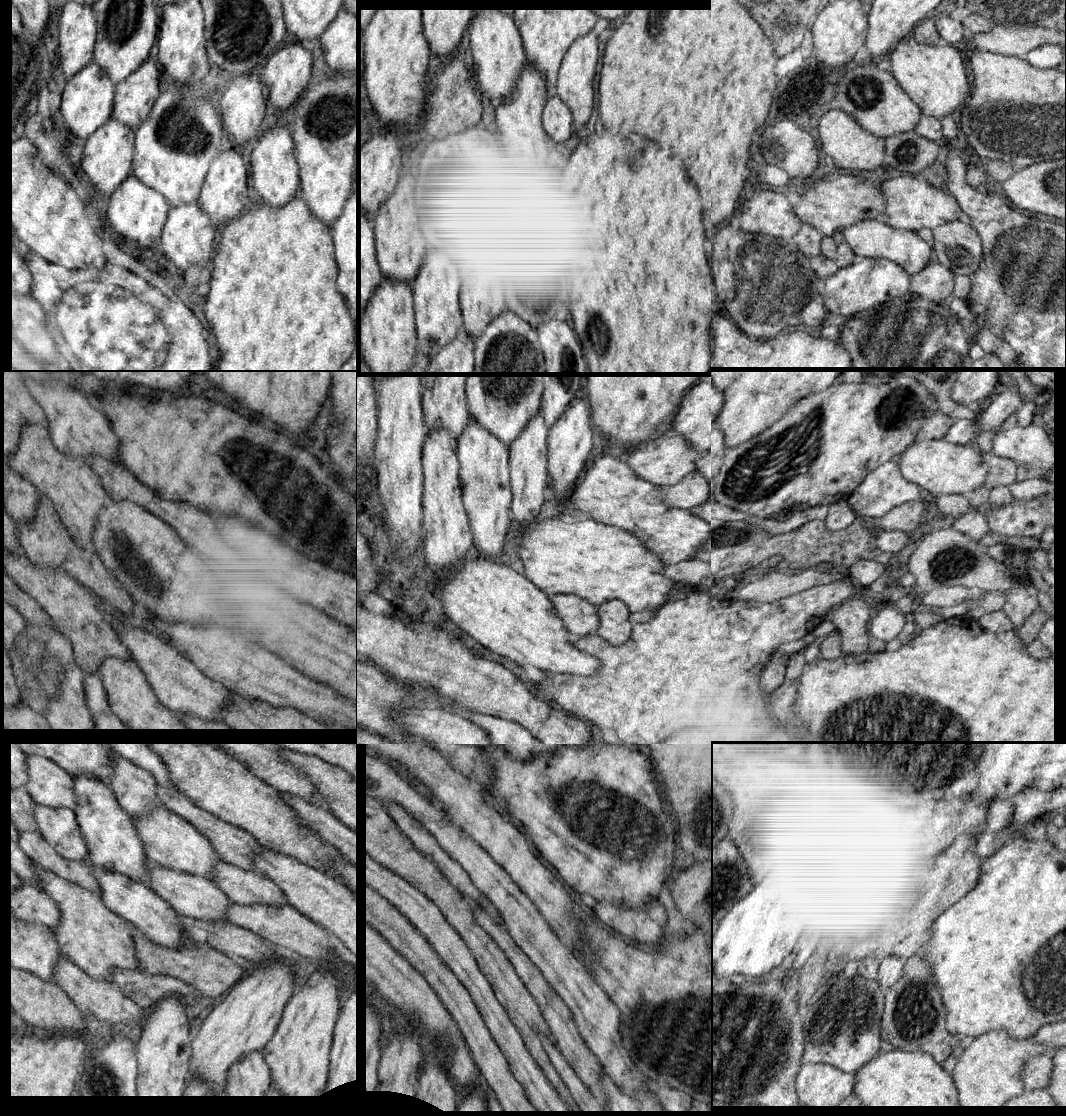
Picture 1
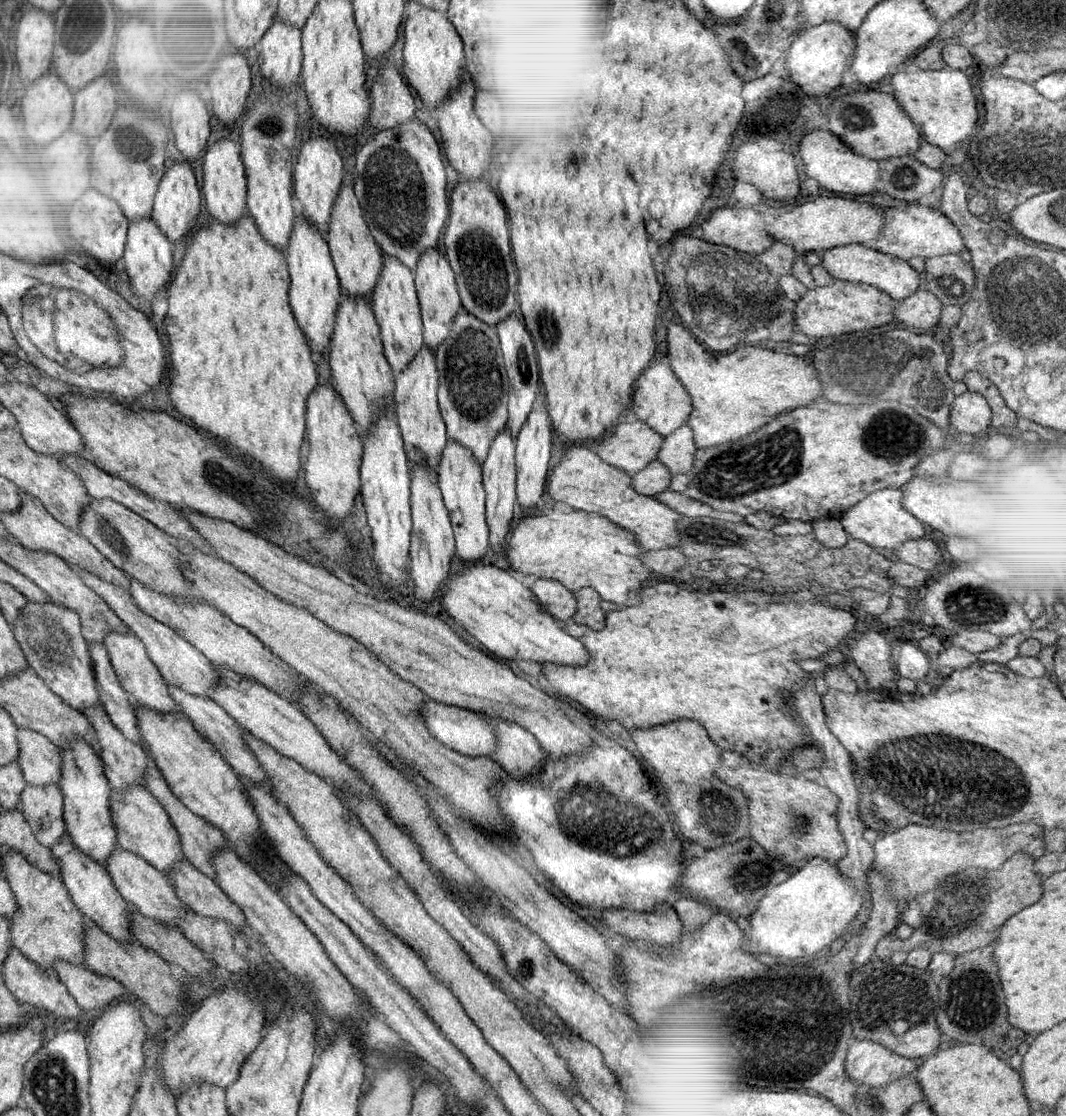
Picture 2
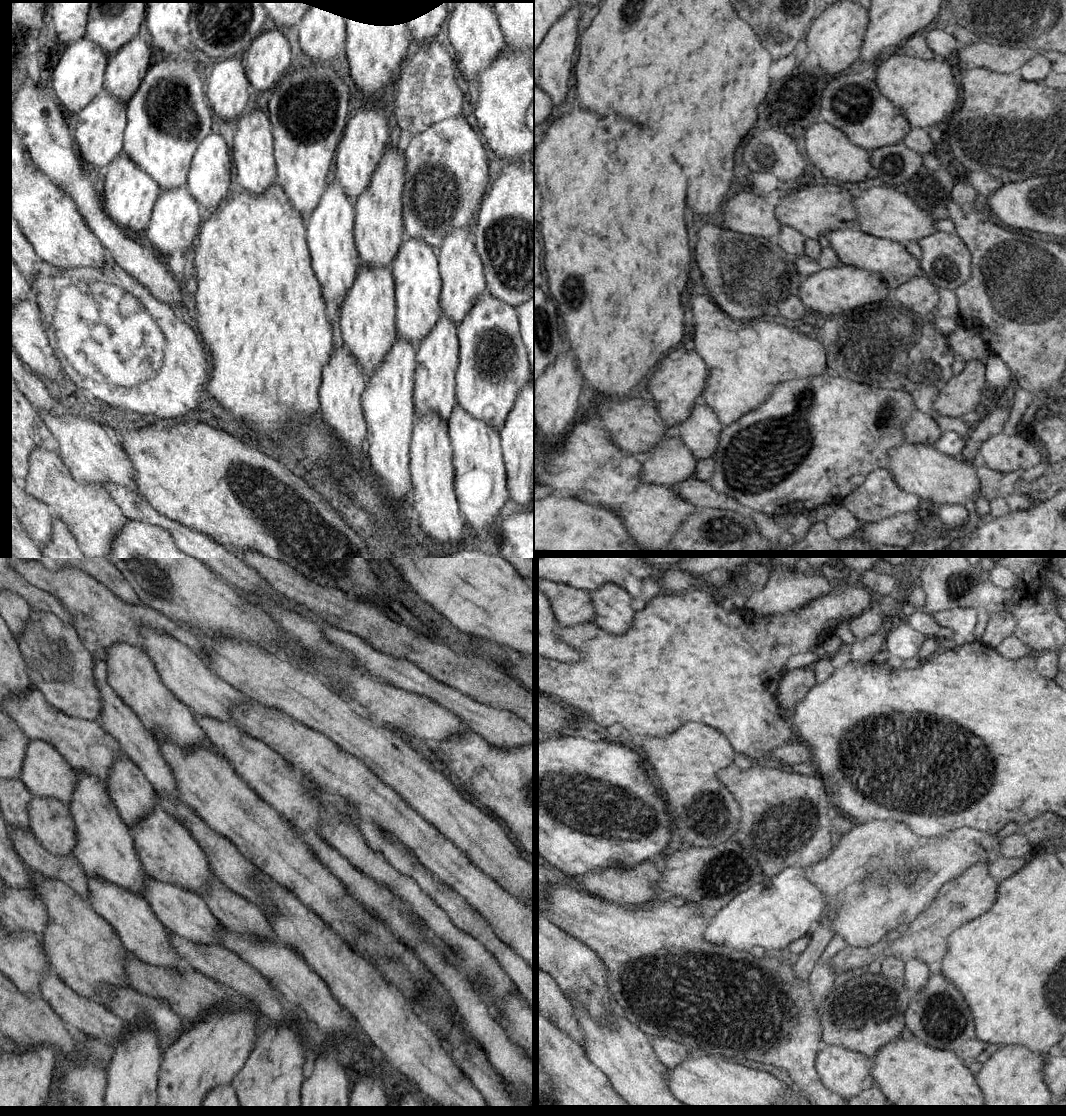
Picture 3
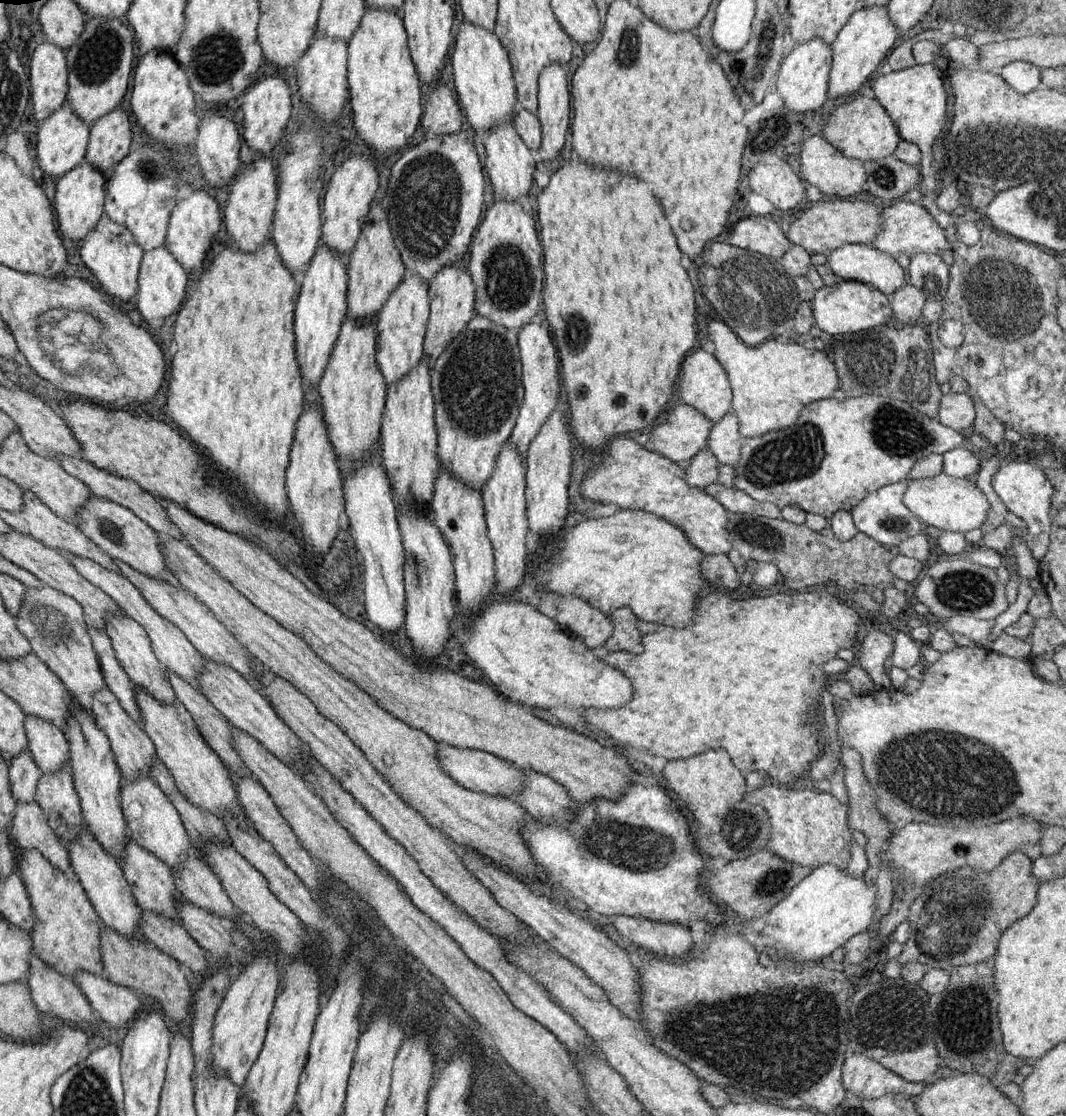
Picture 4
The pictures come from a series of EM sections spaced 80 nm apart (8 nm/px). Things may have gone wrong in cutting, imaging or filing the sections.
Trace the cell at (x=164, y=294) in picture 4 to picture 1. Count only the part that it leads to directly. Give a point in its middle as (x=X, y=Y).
(x=188, y=237)

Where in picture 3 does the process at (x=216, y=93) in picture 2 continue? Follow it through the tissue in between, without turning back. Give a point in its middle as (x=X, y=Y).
(x=265, y=61)

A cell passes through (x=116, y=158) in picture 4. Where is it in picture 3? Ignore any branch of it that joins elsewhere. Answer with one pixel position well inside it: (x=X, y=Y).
(x=126, y=72)

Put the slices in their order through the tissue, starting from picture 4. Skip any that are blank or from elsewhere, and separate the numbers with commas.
4, 2, 1, 3

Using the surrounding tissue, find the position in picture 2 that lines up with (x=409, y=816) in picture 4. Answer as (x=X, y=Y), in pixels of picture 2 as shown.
(x=413, y=794)

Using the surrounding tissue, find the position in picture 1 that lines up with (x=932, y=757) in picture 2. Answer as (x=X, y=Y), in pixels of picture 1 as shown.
(x=889, y=721)

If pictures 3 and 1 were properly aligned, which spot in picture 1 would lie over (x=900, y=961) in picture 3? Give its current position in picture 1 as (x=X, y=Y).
(x=872, y=966)

